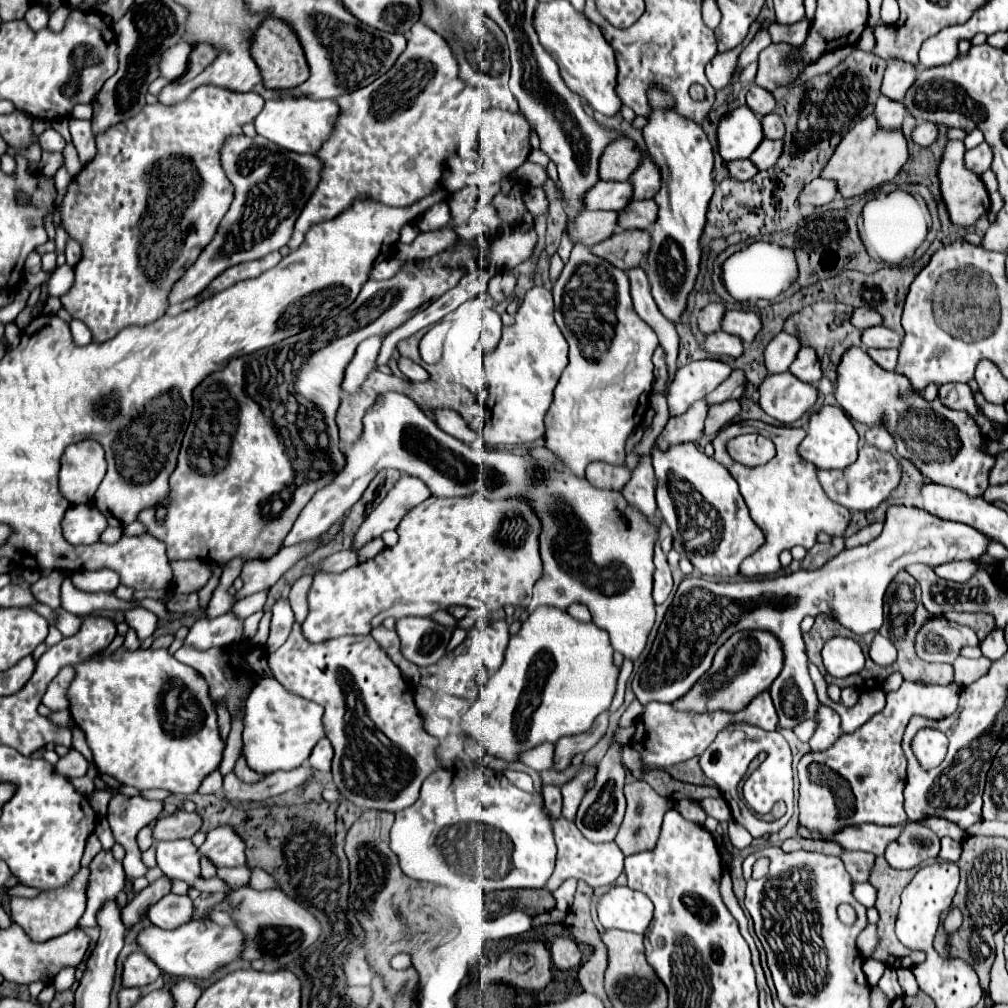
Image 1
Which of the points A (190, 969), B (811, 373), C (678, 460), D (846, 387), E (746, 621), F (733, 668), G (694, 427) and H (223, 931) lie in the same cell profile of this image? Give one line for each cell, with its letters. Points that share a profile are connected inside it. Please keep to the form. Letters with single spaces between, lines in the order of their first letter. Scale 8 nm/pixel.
A H
B
C
D
E
F
G

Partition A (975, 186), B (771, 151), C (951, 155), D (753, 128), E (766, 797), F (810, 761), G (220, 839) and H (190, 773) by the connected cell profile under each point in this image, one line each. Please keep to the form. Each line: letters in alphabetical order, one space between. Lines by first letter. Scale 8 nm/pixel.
A C
B
D
E
F
G
H

